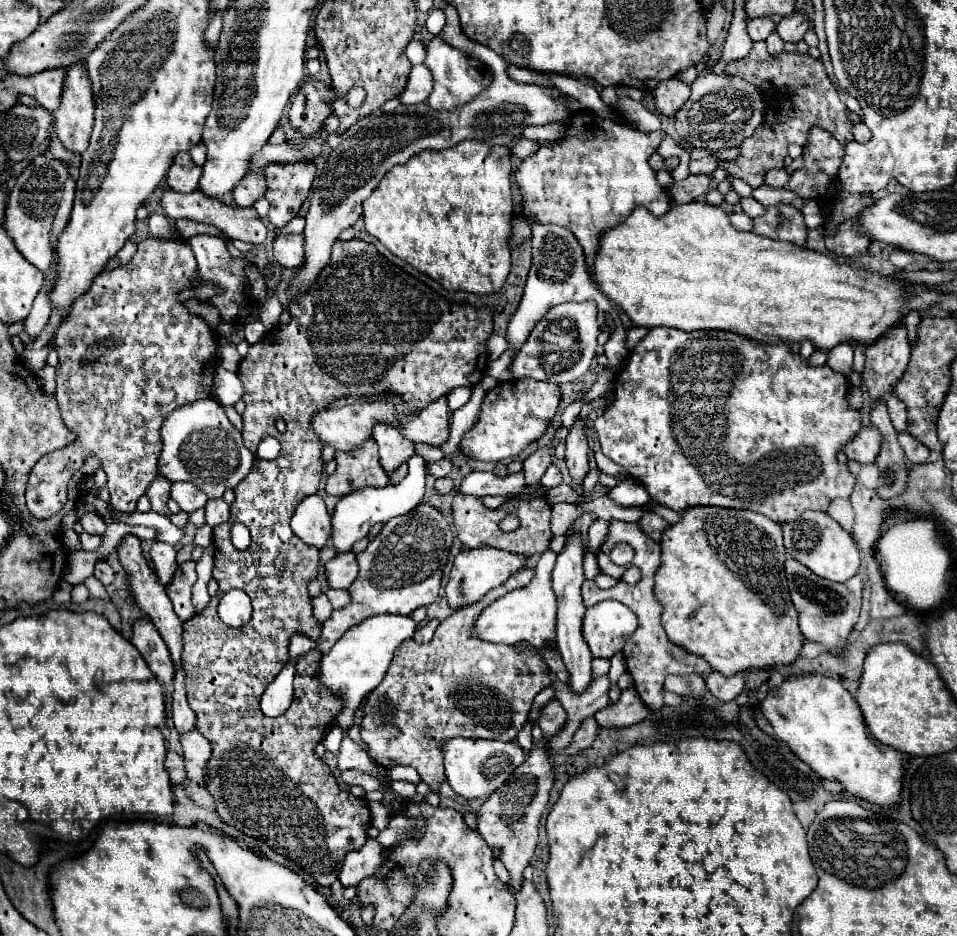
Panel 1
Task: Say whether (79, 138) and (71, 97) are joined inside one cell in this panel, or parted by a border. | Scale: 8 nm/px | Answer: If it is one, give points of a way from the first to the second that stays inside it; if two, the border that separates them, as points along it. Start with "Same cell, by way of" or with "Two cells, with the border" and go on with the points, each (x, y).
Same cell, by way of (81, 125)

